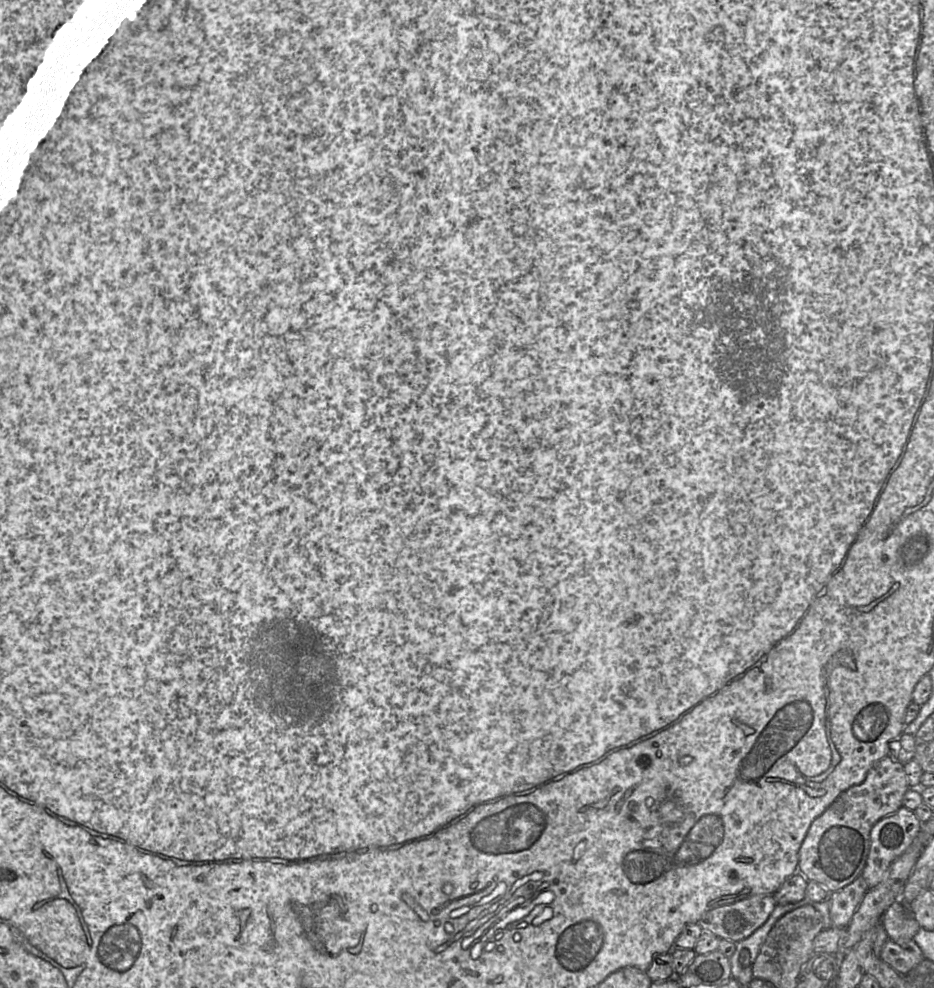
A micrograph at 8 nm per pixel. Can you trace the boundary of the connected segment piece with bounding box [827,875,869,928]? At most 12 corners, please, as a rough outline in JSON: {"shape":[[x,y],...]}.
{"shape":[[860,875],[827,900],[833,927],[848,926],[868,890]]}

